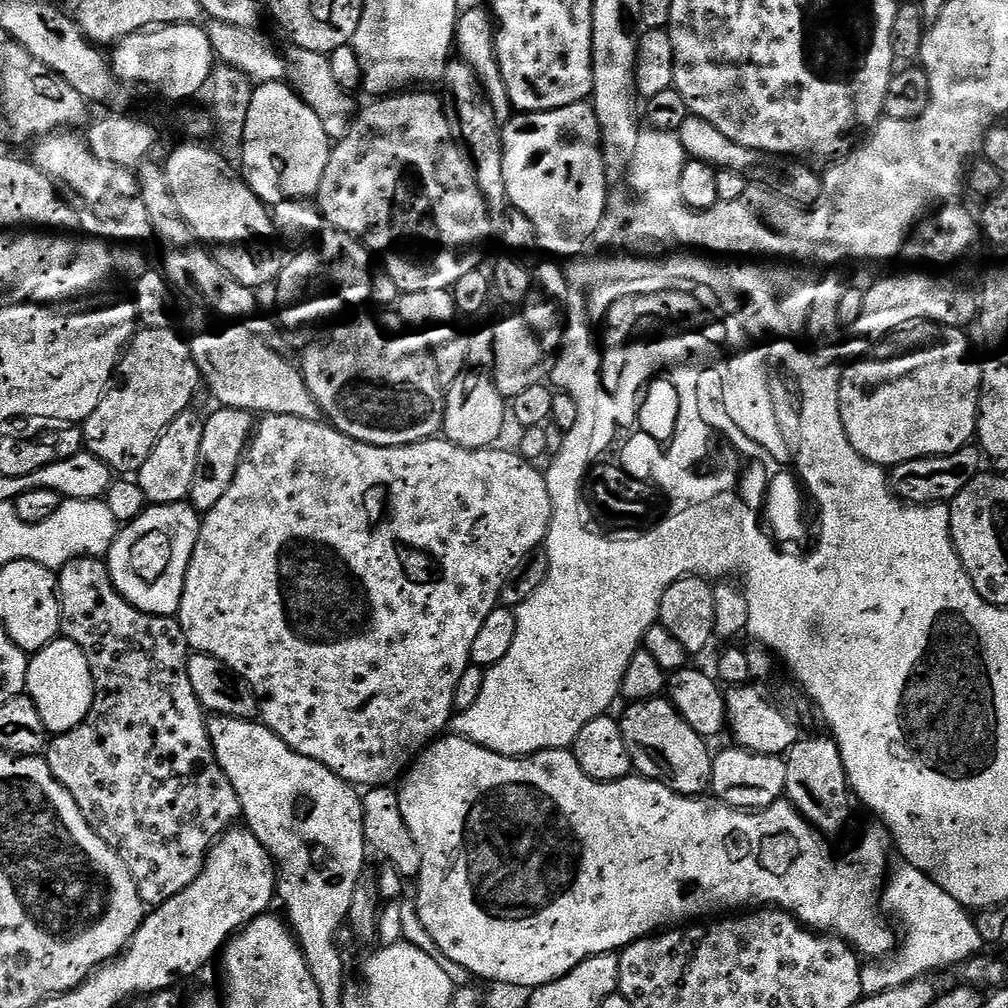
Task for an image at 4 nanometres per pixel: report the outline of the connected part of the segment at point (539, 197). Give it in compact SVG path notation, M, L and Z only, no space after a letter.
M585 102L549 112L516 114L503 125L502 135L503 170L509 205L534 222L534 230L538 230L538 245L552 255L549 257L575 258L581 255L592 243L592 235L594 230L598 230L598 222L602 222L610 195L610 173L604 166L600 123L595 108Z

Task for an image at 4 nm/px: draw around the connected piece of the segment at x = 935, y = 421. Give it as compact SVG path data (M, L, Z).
M921 322L889 336L871 358L849 363L849 368L841 371L842 426L850 446L862 458L895 466L927 456L945 456L975 437L982 364L972 357L968 334Z

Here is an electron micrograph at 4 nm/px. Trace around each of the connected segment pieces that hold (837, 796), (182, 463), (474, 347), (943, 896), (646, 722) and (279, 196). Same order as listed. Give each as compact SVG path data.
M812 736L809 740L801 738L786 753L788 769L784 790L788 803L793 804L801 816L806 817L825 836L835 838L847 826L854 800L850 795L840 747L834 739L824 736Z
M195 410L178 414L178 418L170 422L162 438L158 438L154 450L150 450L150 458L142 462L140 471L135 473L134 479L142 486L142 494L146 494L149 505L183 504L191 497L194 478L200 471L204 422L205 417L199 416Z
M491 327L481 332L471 333L468 339L468 369L461 372L447 385L444 397L443 435L450 442L466 450L482 450L501 443L500 435L504 432L504 423L509 423L510 408L504 396L498 394L490 370L494 366L494 334Z
M905 863L903 867L897 872L895 869L887 877L882 893L882 908L885 913L893 912L904 923L904 928L908 933L902 936L902 943L891 958L883 962L869 963L872 965L869 968L867 965L863 969L862 990L866 996L882 994L882 990L890 990L908 984L912 980L919 980L925 974L936 974L932 972L940 972L943 968L950 967L951 964L963 965L964 961L977 955L985 947L984 939L978 934L973 913L969 909L963 908L957 900L950 898L950 894L946 894L946 890L942 890L942 886L938 886L938 882L934 882L922 870L918 870L909 863Z
M667 698L634 700L627 707L619 721L633 769L644 779L657 780L683 796L707 793L712 783L713 758L713 753L708 752L709 741L690 727L672 701Z
M264 82L253 87L250 115L246 118L246 134L242 149L244 168L242 175L250 190L269 206L283 200L301 200L315 197L322 186L322 174L326 174L326 162L330 162L333 141L328 139L322 118L309 106L295 88L287 82Z

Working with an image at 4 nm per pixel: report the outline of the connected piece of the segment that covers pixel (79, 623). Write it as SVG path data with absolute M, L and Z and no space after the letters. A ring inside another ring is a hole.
M79 556L63 564L58 569L58 587L60 589L60 630L63 639L74 641L86 654L92 667L92 680L96 684L96 697L92 699L92 705L86 718L77 728L59 733L51 741L50 751L46 756L48 765L54 776L70 790L73 798L80 803L80 807L91 813L97 821L100 819L104 823L103 831L110 837L116 851L128 863L128 869L132 871L132 877L136 880L145 905L165 904L170 898L174 898L174 894L186 890L186 886L190 886L190 882L194 882L194 878L198 878L198 874L202 874L204 860L208 857L208 849L242 816L238 794L234 790L230 778L226 778L212 749L212 739L208 733L209 717L206 715L206 709L194 694L194 686L190 686L190 674L188 673L190 649L186 642L186 634L176 616L150 616L147 612L139 612L116 589L112 576L108 572L107 563L99 556Z

